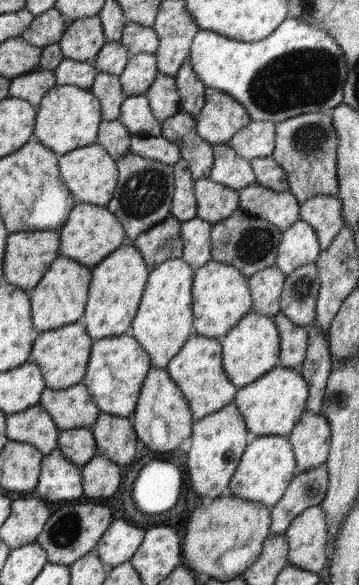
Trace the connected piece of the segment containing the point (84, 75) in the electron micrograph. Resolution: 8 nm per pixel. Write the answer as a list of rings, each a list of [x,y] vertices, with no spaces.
[[[63,58],[63,61],[53,70],[56,85],[75,85],[88,90],[94,82],[98,71],[92,62],[77,61]]]

